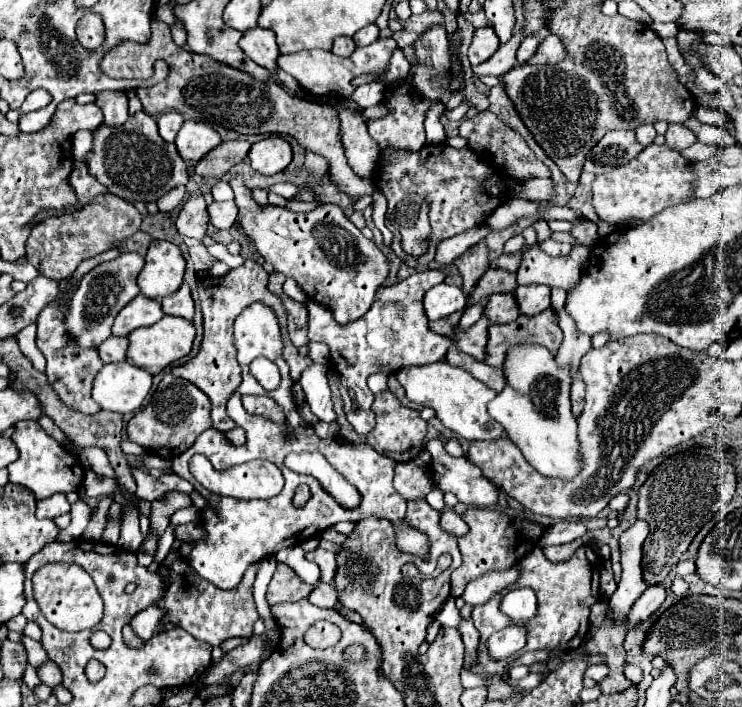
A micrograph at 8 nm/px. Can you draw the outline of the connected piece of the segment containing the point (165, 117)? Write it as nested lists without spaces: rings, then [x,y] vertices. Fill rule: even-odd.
[[[163,113],[157,123],[159,123],[159,135],[161,135],[167,143],[173,143],[177,131],[179,131],[181,125],[183,125],[183,115],[181,115],[181,113]]]

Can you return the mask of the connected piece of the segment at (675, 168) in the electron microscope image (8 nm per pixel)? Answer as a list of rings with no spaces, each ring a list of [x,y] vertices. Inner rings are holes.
[[[647,145],[635,159],[631,159],[627,165],[617,167],[615,171],[597,175],[595,183],[592,184],[593,206],[599,217],[599,237],[609,235],[617,223],[639,217],[643,221],[651,219],[659,211],[671,205],[679,205],[693,197],[691,193],[691,181],[695,179],[693,163],[669,149],[667,145]]]

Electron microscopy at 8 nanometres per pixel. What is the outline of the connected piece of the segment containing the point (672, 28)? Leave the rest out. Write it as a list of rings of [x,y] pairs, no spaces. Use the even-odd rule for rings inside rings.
[[[653,23],[651,29],[662,39],[666,37],[676,37],[679,31],[675,23]]]

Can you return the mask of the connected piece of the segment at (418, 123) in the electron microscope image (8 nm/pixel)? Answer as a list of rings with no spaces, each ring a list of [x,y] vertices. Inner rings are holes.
[[[399,81],[383,89],[383,103],[387,105],[387,115],[379,119],[367,119],[369,135],[379,143],[379,147],[401,147],[411,151],[421,149],[425,145],[425,113],[431,105],[441,103],[441,99],[429,99],[411,81]]]

